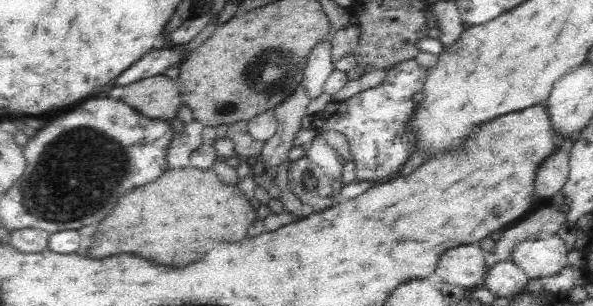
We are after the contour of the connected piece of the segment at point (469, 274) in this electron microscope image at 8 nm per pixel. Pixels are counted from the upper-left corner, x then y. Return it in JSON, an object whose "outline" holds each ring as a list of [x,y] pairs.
{"outline":[[[479,243],[451,247],[440,257],[435,273],[451,287],[475,287],[488,272],[485,255]]]}

